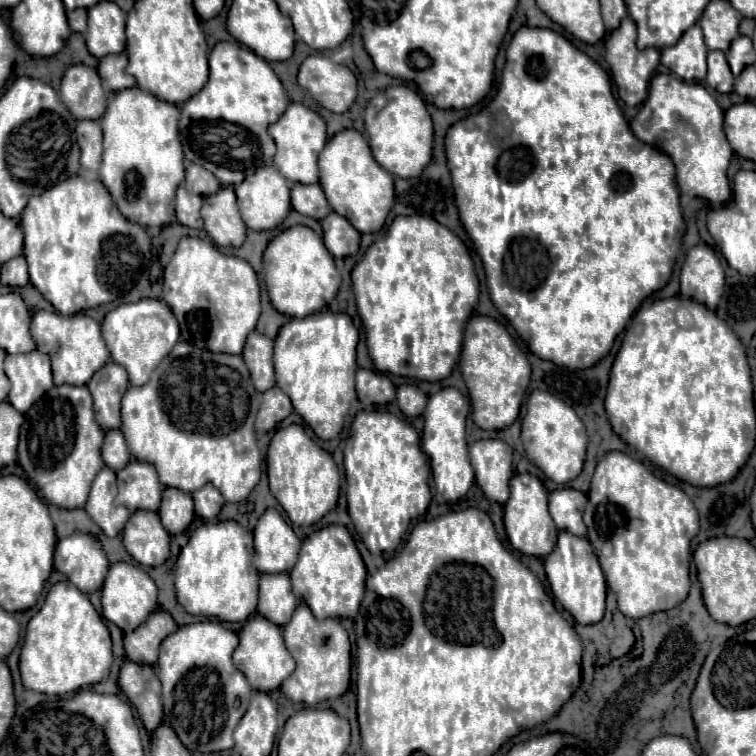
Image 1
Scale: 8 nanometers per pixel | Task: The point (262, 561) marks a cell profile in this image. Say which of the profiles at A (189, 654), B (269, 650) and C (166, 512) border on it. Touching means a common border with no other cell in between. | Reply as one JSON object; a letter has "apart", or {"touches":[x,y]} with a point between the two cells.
{"A":"apart","B":"apart","C":"apart"}

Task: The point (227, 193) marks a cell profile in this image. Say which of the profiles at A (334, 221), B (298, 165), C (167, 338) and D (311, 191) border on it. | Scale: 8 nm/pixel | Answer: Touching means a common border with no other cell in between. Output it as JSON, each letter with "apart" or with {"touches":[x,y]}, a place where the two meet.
{"A":"apart","B":"apart","C":"apart","D":"apart"}

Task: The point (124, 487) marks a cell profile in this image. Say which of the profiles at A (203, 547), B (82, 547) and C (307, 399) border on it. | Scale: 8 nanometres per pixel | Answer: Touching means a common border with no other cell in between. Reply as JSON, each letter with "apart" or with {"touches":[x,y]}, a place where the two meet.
{"A":"apart","B":"apart","C":"apart"}

